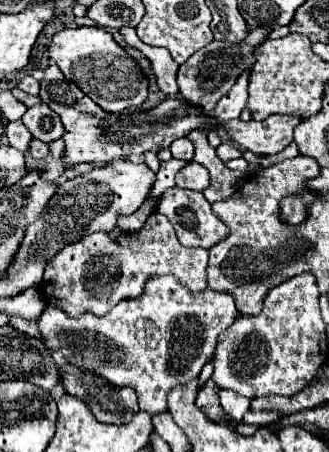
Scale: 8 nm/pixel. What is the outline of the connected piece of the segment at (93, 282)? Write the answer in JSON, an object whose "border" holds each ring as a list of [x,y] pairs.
{"border":[[[153,213],[127,247],[117,245],[117,239],[109,239],[109,233],[91,233],[61,249],[49,261],[39,291],[49,305],[59,307],[73,317],[83,313],[105,315],[119,301],[139,297],[147,279],[155,275],[175,275],[193,293],[203,291],[207,287],[207,259],[207,249],[183,247],[169,219],[161,213]]]}

